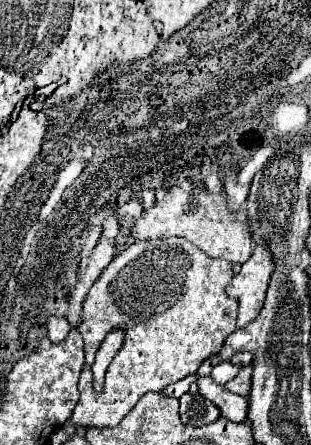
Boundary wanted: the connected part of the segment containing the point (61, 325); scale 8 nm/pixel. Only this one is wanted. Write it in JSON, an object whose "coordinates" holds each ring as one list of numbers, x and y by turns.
{"coordinates":[[48,317,44,327,48,329,48,337,50,337,52,343,64,341,68,331,70,331,70,325,68,325,68,321,64,317]]}

